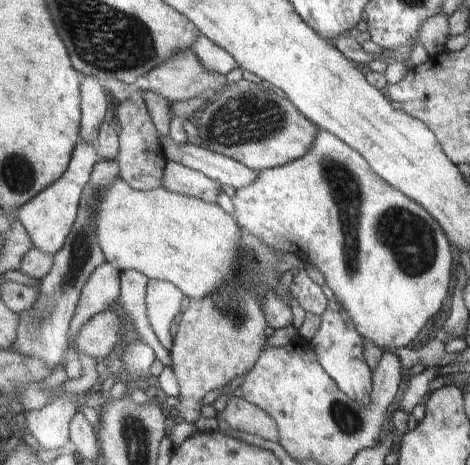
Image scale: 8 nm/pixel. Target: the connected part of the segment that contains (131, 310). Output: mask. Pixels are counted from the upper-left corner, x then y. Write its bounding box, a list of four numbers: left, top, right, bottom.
[121,270,173,367]

